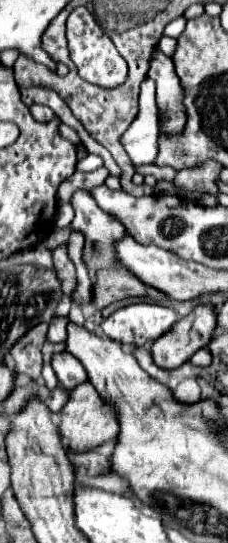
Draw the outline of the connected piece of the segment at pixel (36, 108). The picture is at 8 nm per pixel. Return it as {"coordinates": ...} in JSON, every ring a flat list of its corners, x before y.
{"coordinates":[[31,105,31,115,37,121,51,121,51,119,55,119,55,113,47,105]]}

